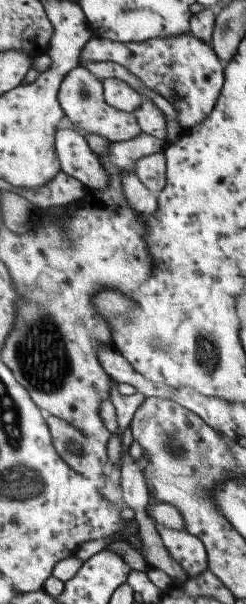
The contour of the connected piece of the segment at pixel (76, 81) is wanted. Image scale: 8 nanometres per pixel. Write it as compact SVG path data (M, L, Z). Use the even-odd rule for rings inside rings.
M80 65L68 73L62 82L59 100L74 127L106 137L112 143L130 141L143 131L135 113L120 111L106 101L103 80L98 79L88 67Z

